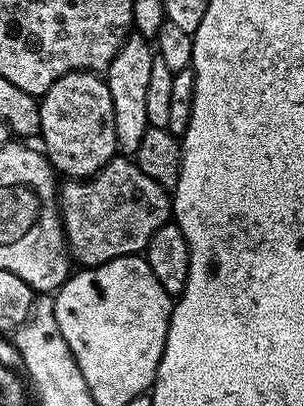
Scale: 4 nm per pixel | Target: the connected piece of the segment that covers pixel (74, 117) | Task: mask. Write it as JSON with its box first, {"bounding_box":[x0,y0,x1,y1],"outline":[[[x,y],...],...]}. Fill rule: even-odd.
{"bounding_box":[39,71,117,179],"outline":[[[70,71],[61,76],[57,81],[53,81],[53,85],[50,89],[41,96],[39,99],[39,112],[41,113],[41,125],[39,126],[39,135],[43,144],[41,144],[42,150],[45,152],[47,159],[55,168],[56,172],[60,176],[67,179],[89,179],[91,176],[96,175],[102,167],[107,164],[111,159],[116,158],[117,155],[117,133],[115,132],[115,126],[113,125],[113,97],[109,93],[109,85],[106,78],[100,77],[93,71]]]}

